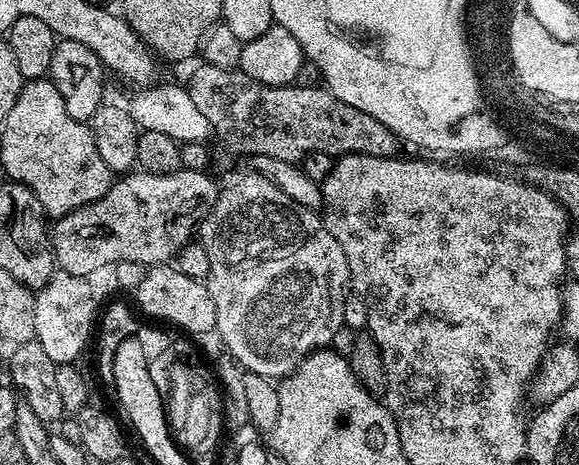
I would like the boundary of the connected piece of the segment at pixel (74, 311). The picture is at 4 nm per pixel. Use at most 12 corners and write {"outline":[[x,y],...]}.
{"outline":[[58,269],[35,300],[35,341],[76,363],[99,318],[89,278]]}

